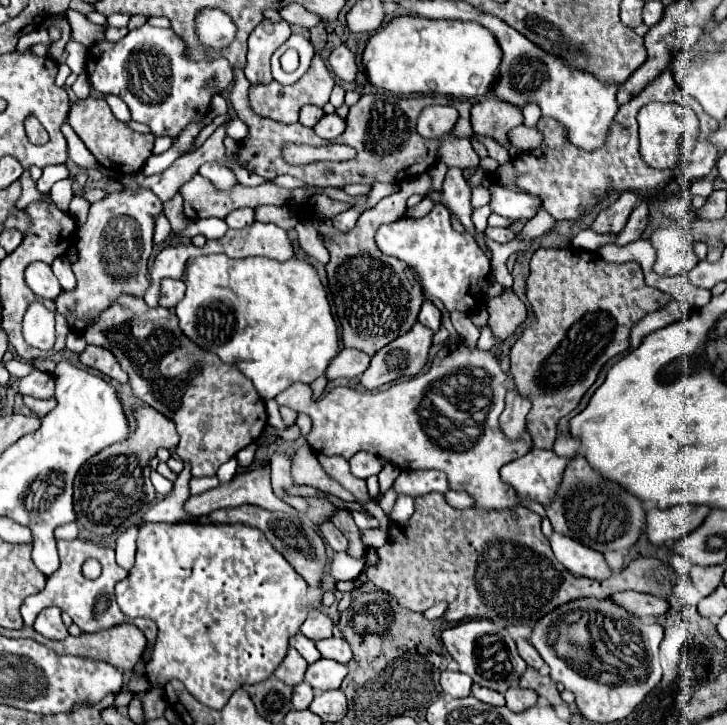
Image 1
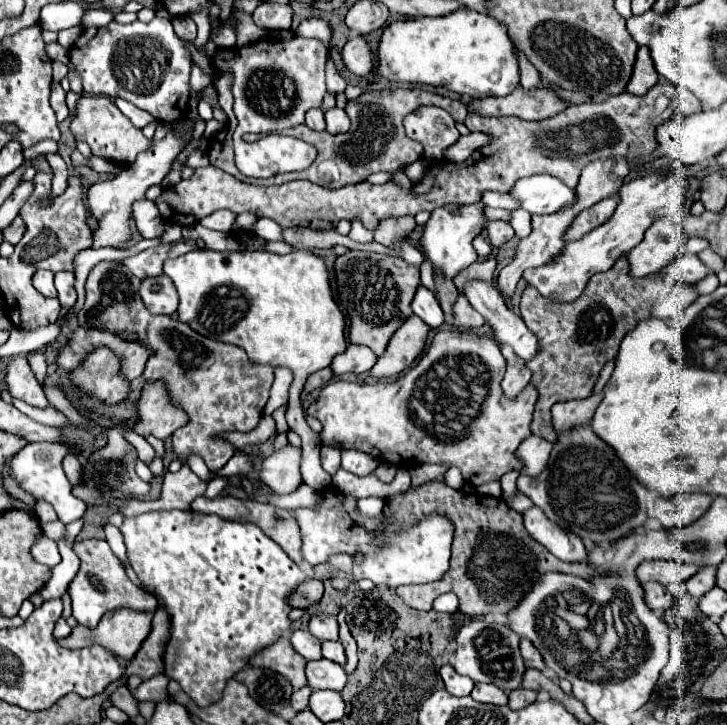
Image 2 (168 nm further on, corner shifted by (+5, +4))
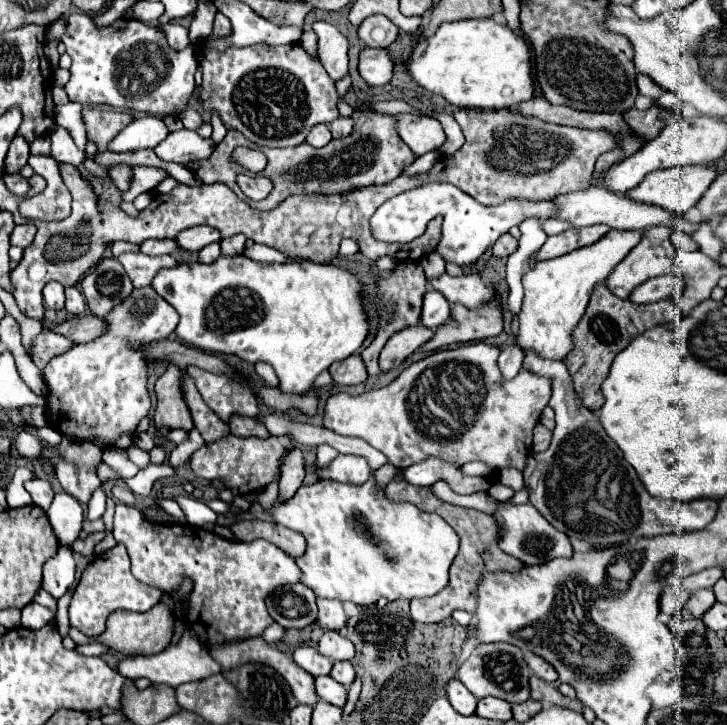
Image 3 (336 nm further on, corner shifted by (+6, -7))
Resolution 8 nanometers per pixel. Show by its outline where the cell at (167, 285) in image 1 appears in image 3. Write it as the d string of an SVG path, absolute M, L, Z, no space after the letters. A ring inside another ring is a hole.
M151 286L135 288L129 298L125 298L121 304L117 304L105 318L107 332L99 336L93 342L87 344L73 344L67 352L55 356L49 360L49 364L43 370L43 378L47 384L47 416L53 430L61 432L67 438L79 440L79 442L91 442L105 450L111 446L119 436L135 436L137 424L143 416L151 410L151 396L147 390L147 356L145 346L151 342L169 338L169 334L175 330L179 316L171 304L161 300L157 292L153 292Z

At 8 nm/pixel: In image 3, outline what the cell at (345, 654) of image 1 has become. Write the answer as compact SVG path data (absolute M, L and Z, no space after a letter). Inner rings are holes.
M335 662L333 670L331 670L331 678L337 680L339 684L343 684L345 688L351 686L351 682L355 680L355 670L351 662Z

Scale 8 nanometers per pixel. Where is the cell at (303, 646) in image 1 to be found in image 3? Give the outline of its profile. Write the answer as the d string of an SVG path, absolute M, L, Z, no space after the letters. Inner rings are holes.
M297 646L293 652L293 660L297 666L301 666L305 672L311 676L327 676L333 668L333 662L329 662L325 656L321 656L315 648L311 646Z

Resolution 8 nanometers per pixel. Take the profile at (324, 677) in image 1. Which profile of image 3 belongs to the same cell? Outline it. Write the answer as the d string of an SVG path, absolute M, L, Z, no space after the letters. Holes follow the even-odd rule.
M319 676L319 678L315 678L315 684L317 684L317 694L321 700L325 700L333 706L339 706L339 708L345 706L345 700L347 700L345 686L339 686L331 676Z

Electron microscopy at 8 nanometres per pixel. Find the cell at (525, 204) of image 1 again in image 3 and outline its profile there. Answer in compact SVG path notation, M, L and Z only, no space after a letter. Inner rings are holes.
M587 188L581 192L571 192L567 196L557 196L557 204L561 204L561 212L555 218L569 220L575 228L589 224L607 224L613 230L647 230L651 226L673 226L683 234L693 234L697 230L697 222L689 222L685 216L671 216L659 206L635 202L629 196L613 196L613 192L605 192L601 188Z

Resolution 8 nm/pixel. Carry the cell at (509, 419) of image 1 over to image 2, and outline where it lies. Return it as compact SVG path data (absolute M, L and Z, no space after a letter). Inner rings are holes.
M516 359L516 365L508 365L506 377L502 381L502 389L508 399L516 399L528 383L530 383L530 371L524 367L524 359Z

